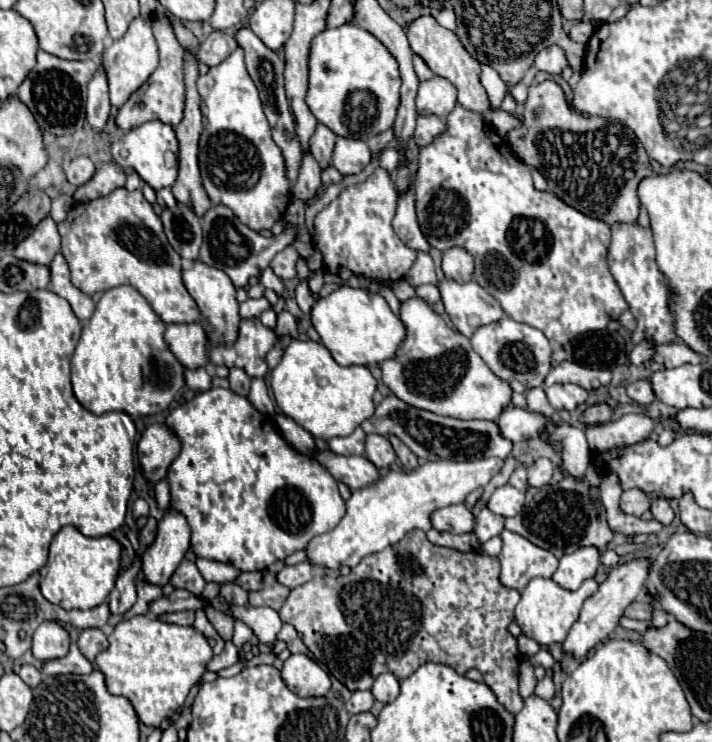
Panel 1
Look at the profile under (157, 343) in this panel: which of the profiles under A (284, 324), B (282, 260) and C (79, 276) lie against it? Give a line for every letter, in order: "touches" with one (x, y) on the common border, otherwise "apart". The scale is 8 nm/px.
A: apart
B: apart
C: touches (142, 295)

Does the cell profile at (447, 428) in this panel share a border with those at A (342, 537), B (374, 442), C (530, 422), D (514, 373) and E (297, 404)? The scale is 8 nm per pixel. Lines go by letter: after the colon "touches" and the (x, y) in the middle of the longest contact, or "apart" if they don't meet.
A: touches (463, 460)
B: touches (377, 433)
C: touches (501, 434)
D: apart
E: touches (369, 417)

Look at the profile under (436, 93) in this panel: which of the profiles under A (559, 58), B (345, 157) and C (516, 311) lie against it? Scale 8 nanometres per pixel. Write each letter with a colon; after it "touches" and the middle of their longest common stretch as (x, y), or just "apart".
A: apart
B: apart
C: touches (451, 111)

